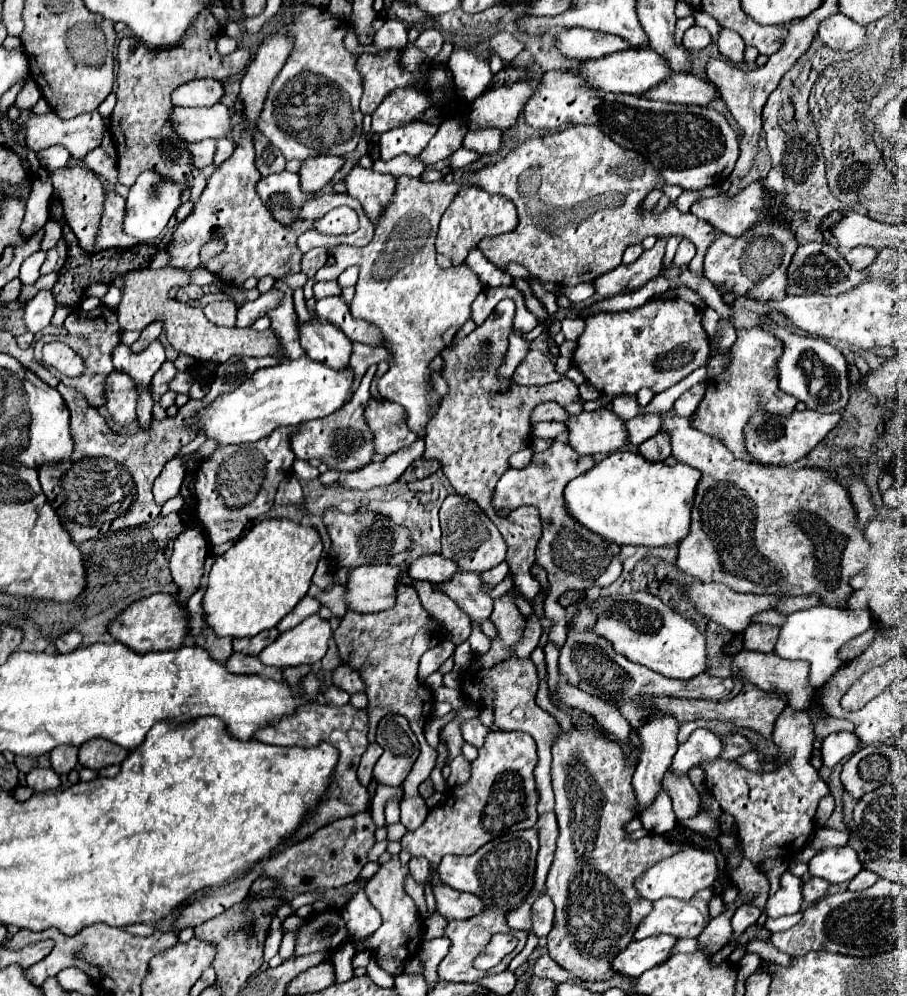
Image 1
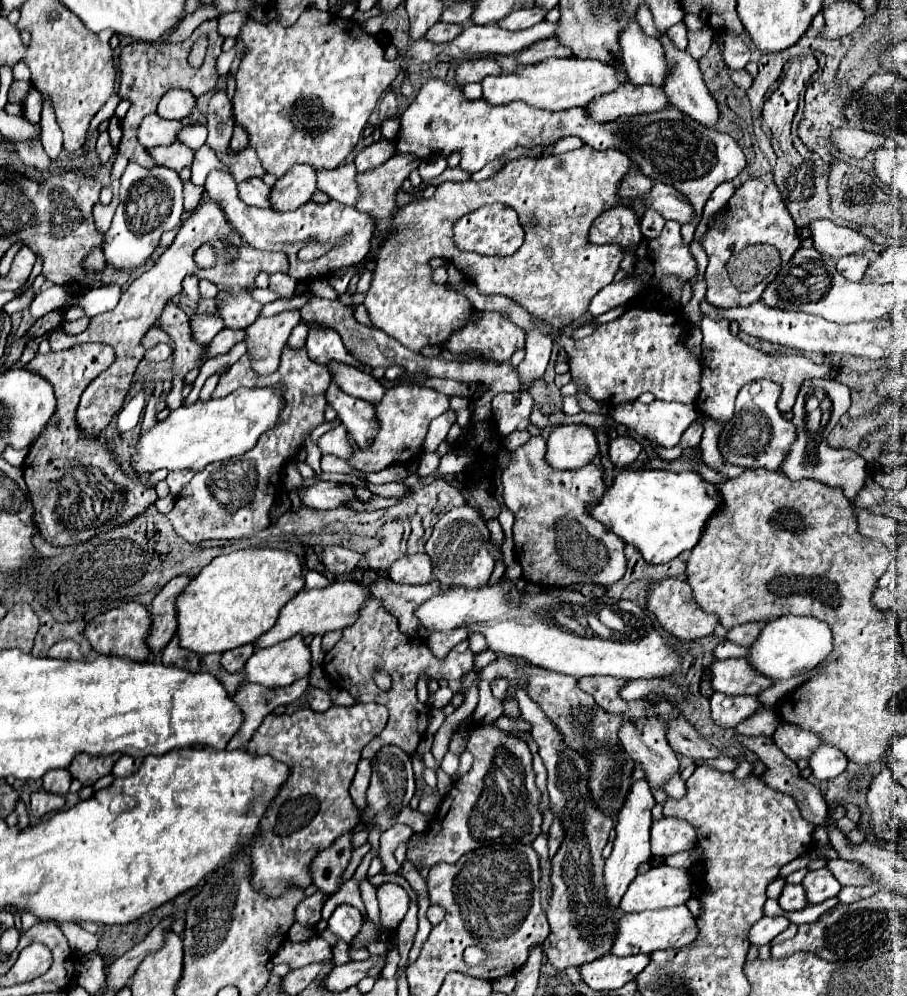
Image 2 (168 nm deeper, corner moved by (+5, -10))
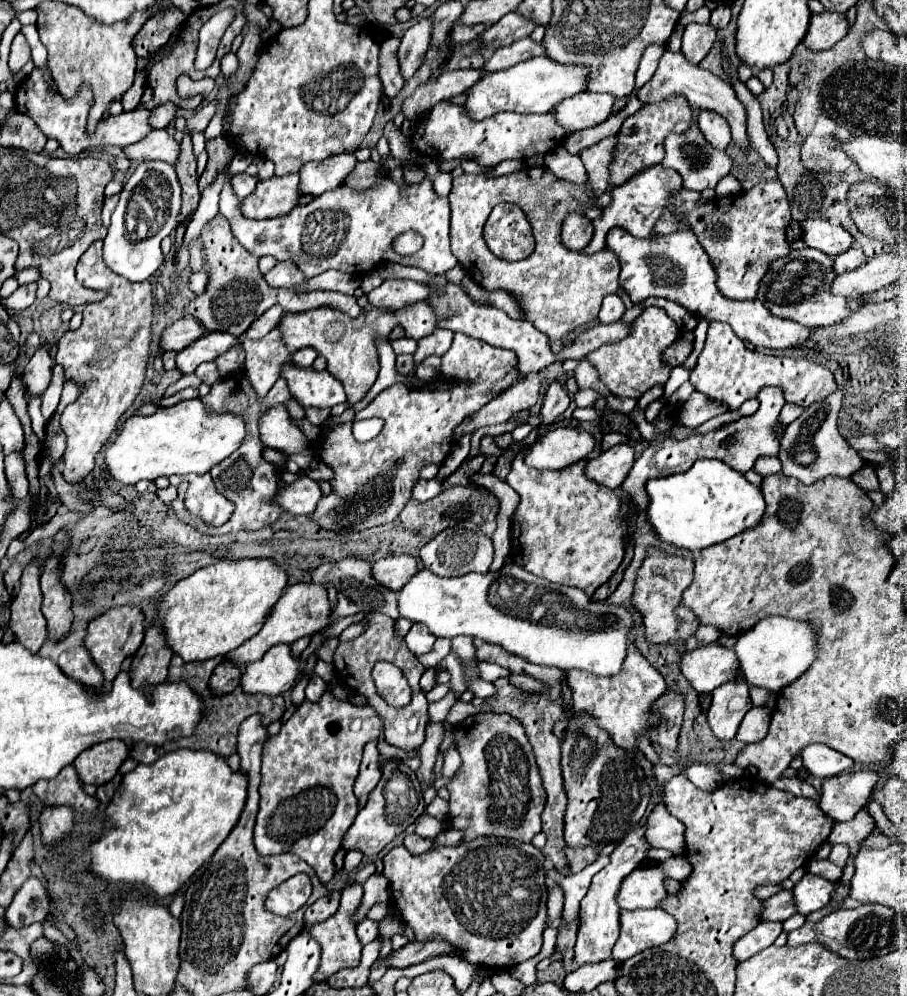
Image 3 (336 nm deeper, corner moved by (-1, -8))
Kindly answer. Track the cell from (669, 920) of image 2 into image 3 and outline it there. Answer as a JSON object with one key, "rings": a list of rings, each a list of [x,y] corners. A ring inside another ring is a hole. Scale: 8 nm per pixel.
{"rings":[[[637,909],[621,913],[621,933],[613,947],[613,959],[625,961],[633,955],[667,943],[677,931],[677,921],[665,909]]]}

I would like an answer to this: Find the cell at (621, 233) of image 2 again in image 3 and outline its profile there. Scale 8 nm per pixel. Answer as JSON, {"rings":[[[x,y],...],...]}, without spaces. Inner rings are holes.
{"rings":[[[571,213],[571,217],[567,217],[567,221],[563,223],[561,239],[563,245],[567,245],[569,249],[585,249],[591,237],[593,237],[593,223],[585,215]]]}

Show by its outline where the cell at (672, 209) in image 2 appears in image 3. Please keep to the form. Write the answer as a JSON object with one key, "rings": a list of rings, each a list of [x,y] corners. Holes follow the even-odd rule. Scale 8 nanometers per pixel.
{"rings":[[[657,165],[655,169],[645,169],[643,173],[637,173],[631,181],[623,183],[621,187],[613,187],[611,195],[613,201],[603,209],[603,217],[593,221],[595,225],[595,237],[591,239],[591,245],[585,247],[585,253],[595,253],[597,249],[605,247],[605,235],[613,227],[623,227],[629,231],[633,237],[651,237],[657,225],[657,219],[663,215],[665,209],[671,207],[671,197],[679,193],[683,187],[679,173],[675,169],[665,169]]]}

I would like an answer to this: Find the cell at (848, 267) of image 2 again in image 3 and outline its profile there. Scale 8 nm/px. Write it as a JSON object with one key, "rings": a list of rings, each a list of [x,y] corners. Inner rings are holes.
{"rings":[[[851,247],[851,249],[845,251],[843,255],[837,255],[833,269],[835,269],[837,275],[841,275],[841,273],[847,273],[847,271],[853,271],[853,269],[861,267],[863,263],[865,263],[863,251],[861,251],[859,247]]]}

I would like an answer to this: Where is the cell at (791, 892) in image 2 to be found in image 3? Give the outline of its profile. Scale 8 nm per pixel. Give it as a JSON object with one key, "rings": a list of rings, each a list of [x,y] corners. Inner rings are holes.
{"rings":[[[783,889],[775,897],[763,901],[763,903],[765,903],[765,909],[761,913],[763,921],[781,921],[783,923],[785,919],[789,919],[791,915],[797,913],[791,889]]]}

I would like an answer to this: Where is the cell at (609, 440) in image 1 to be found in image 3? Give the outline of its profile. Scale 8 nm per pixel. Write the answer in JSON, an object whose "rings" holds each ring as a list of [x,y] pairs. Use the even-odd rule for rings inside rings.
{"rings":[[[557,427],[541,437],[525,461],[535,469],[563,469],[579,459],[587,459],[595,447],[591,433],[577,427]]]}

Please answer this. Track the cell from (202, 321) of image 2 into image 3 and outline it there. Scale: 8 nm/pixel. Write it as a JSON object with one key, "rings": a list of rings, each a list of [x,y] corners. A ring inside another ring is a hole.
{"rings":[[[187,315],[163,331],[161,349],[163,351],[171,351],[171,349],[179,351],[179,349],[185,349],[187,345],[195,343],[203,335],[205,335],[205,327],[195,317]]]}

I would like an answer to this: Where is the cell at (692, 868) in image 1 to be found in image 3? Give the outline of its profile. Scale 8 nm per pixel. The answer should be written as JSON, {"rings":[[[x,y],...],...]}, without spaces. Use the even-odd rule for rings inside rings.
{"rings":[[[659,865],[635,869],[635,873],[631,873],[627,881],[623,881],[623,889],[619,891],[619,907],[621,909],[657,907],[667,897],[665,879],[667,875]]]}

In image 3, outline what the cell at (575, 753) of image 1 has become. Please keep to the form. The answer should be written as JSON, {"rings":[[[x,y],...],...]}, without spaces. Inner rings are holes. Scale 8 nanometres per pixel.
{"rings":[[[587,845],[587,847],[569,847],[565,849],[565,857],[569,863],[569,873],[579,873],[587,865],[595,863],[599,857],[599,845]]]}

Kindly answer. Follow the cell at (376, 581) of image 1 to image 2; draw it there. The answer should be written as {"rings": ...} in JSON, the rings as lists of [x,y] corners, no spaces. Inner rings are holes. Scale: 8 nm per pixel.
{"rings":[[[335,581],[323,589],[301,589],[281,611],[277,617],[277,623],[273,629],[269,629],[265,635],[261,635],[253,645],[257,649],[271,647],[279,641],[285,641],[293,635],[325,635],[327,631],[345,629],[351,623],[355,623],[359,609],[369,599],[369,593],[365,587],[357,581]]]}

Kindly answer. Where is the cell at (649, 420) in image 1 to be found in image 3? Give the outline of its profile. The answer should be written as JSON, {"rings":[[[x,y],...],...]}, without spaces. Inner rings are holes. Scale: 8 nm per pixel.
{"rings":[[[619,443],[603,451],[597,459],[591,459],[587,465],[587,475],[593,481],[599,481],[601,485],[617,489],[627,479],[629,471],[633,469],[633,463],[635,463],[635,449],[625,443]]]}

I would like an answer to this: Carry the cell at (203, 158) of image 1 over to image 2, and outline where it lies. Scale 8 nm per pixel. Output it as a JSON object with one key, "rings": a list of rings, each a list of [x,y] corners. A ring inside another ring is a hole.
{"rings":[[[181,141],[171,143],[171,145],[153,147],[153,149],[149,149],[149,153],[157,165],[169,167],[177,173],[181,173],[181,169],[185,169],[185,167],[191,167],[193,155],[195,155],[195,151],[189,149],[187,145],[183,145]]]}

